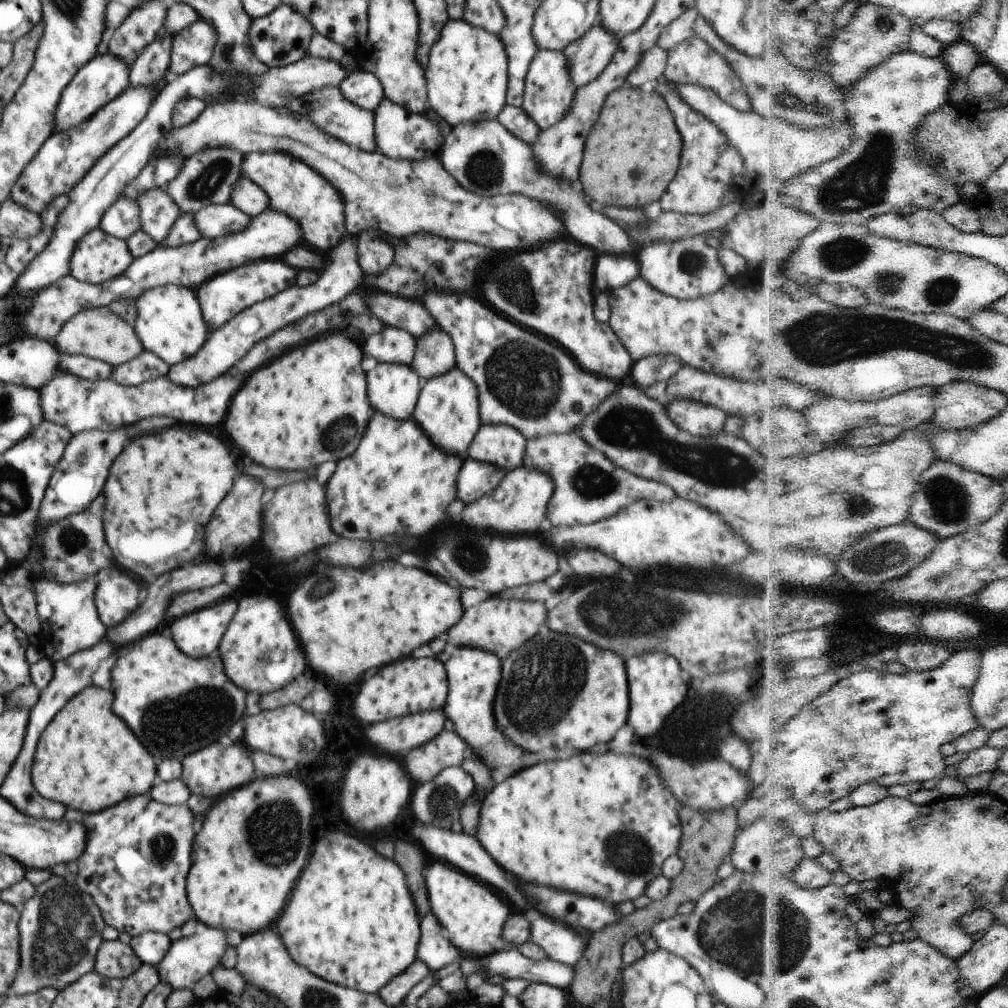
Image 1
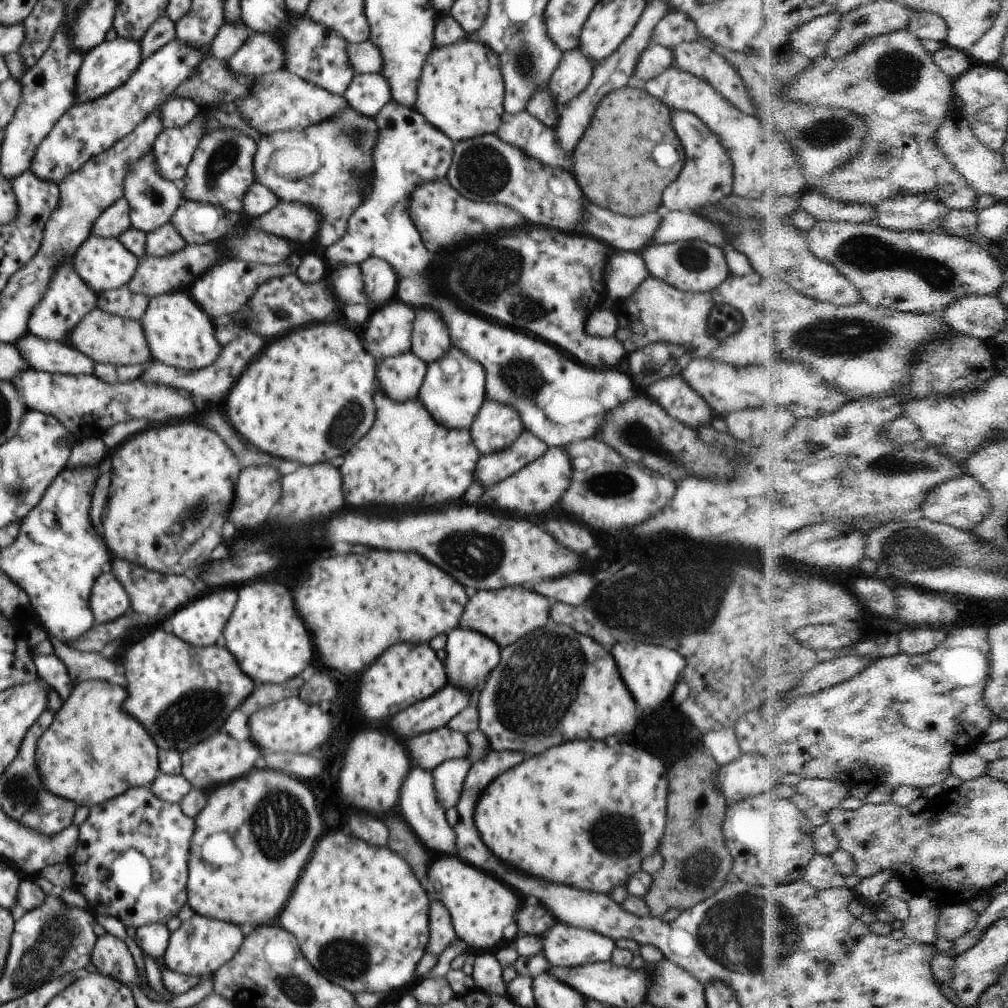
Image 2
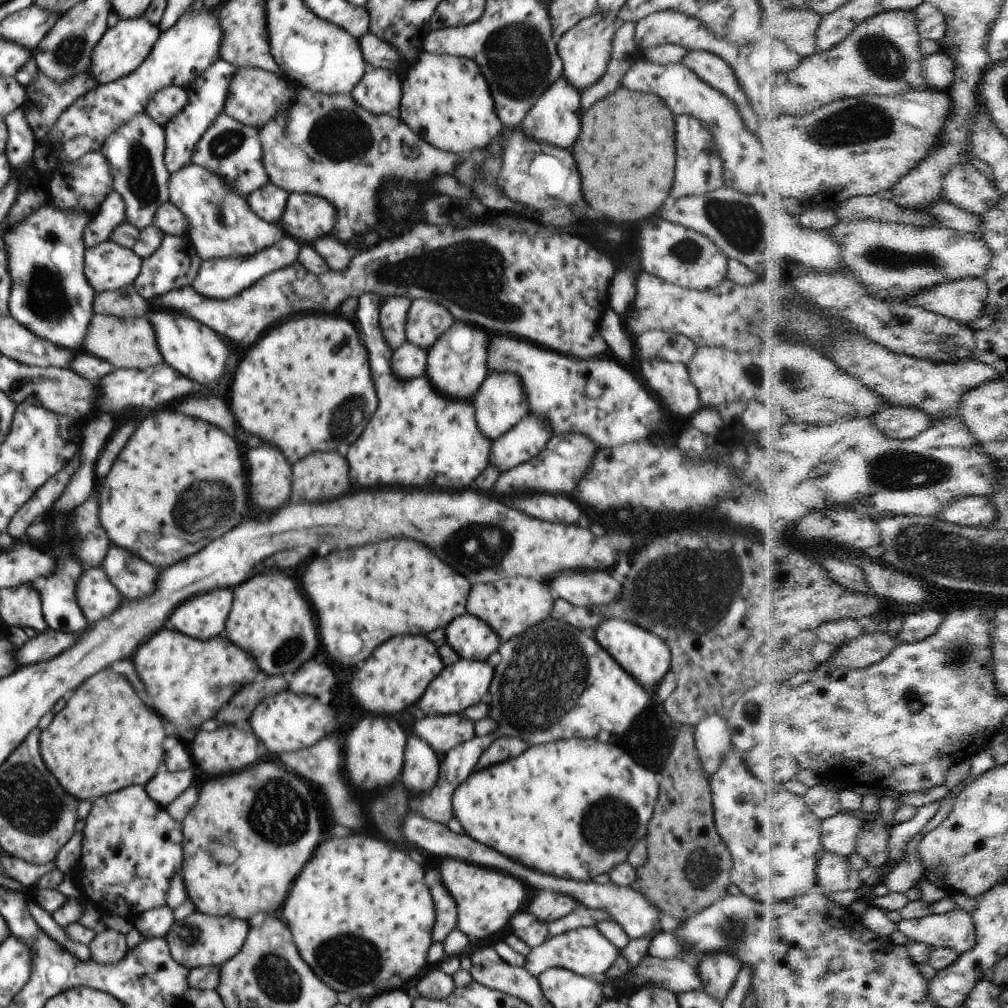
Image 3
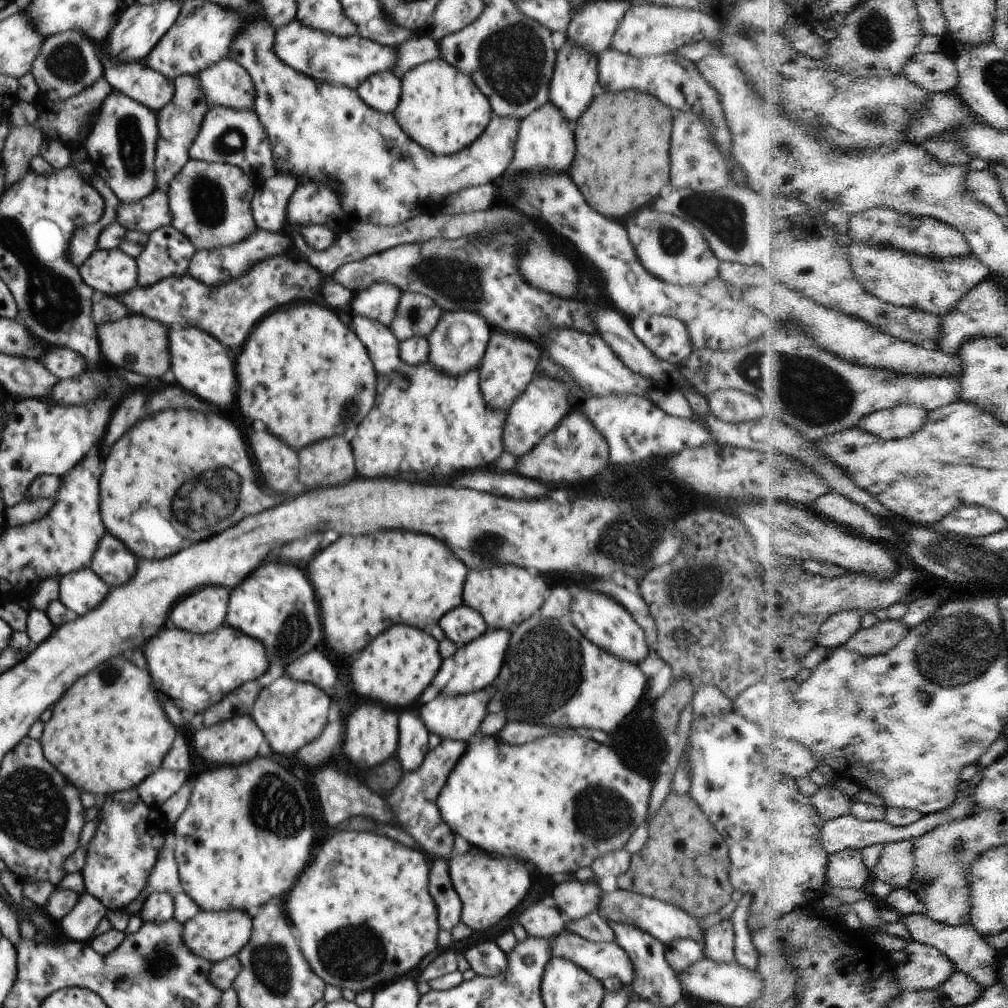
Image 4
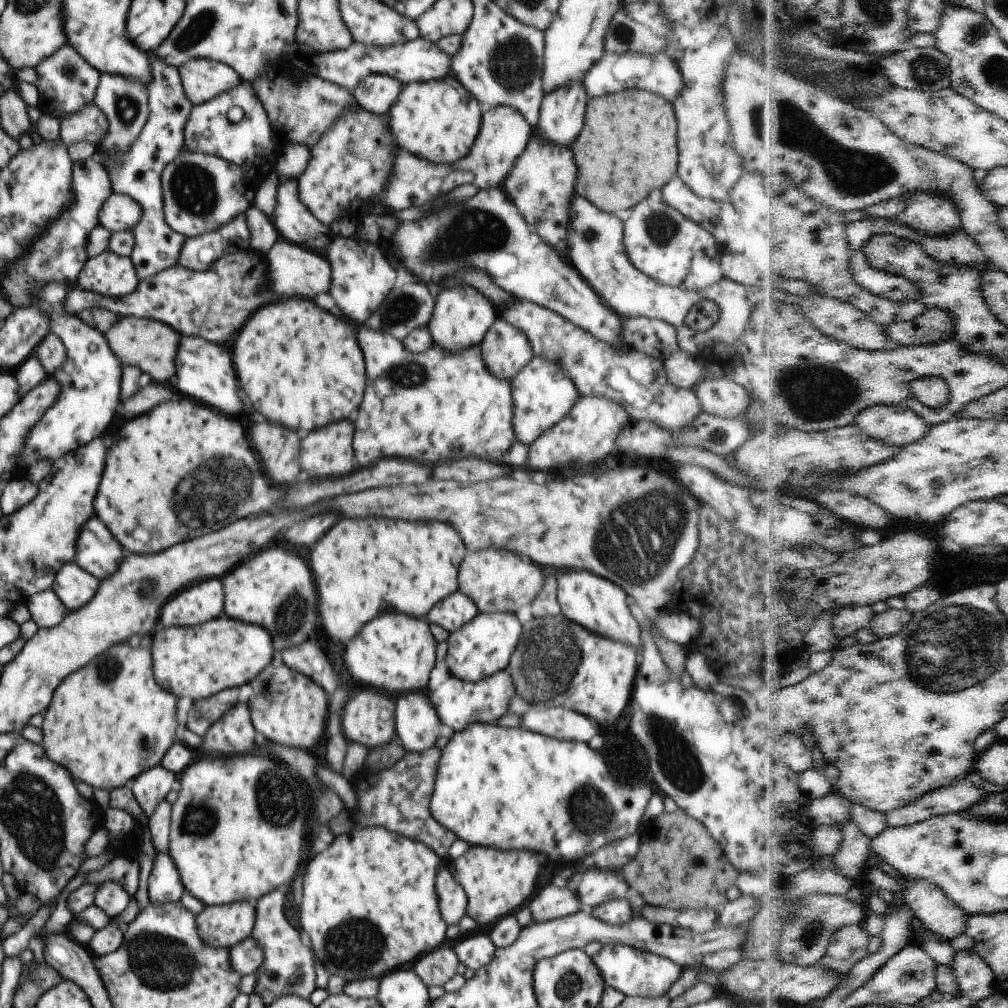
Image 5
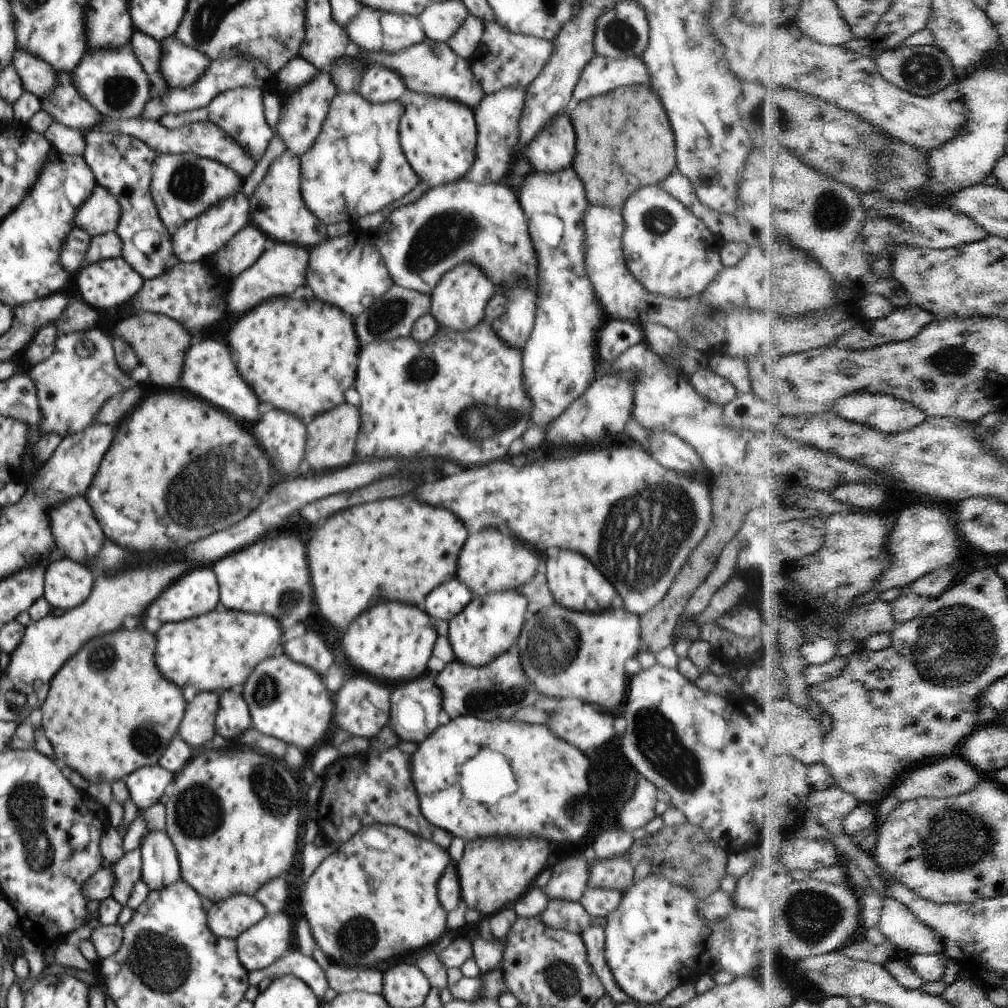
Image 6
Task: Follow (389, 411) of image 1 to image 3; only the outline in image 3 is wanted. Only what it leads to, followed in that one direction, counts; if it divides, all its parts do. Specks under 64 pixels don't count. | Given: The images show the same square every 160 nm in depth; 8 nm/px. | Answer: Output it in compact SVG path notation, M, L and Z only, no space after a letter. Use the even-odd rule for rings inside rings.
M404 342L393 351L391 367L392 372L402 380L421 377L427 369L427 350L422 350L411 342Z

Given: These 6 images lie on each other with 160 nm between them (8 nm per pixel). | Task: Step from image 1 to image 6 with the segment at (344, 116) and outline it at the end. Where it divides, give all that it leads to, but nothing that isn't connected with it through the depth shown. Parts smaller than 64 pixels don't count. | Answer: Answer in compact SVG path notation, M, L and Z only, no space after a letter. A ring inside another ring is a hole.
M174 36L161 41L160 44L163 50L161 75L172 89L185 89L196 84L212 61L199 50L183 45Z

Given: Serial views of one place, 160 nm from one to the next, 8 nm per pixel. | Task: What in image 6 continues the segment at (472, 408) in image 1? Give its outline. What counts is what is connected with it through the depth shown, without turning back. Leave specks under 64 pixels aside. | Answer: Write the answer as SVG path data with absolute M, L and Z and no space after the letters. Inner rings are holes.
M462 263L448 271L432 289L429 313L440 327L454 332L468 331L468 328L474 328L484 320L488 301L494 292L494 284L478 267L472 263Z

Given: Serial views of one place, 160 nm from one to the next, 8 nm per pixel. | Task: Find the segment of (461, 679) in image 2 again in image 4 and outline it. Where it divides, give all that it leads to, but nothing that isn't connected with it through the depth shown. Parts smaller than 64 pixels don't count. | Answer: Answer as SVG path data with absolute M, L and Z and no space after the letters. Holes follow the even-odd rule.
M464 604L456 607L456 610L452 609L452 612L448 612L440 620L440 626L446 637L458 647L471 643L488 630L484 617L477 610Z

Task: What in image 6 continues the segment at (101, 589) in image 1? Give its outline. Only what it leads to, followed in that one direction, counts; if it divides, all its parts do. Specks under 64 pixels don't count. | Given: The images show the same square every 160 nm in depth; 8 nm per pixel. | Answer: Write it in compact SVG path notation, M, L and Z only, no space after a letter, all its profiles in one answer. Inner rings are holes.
M64 557L47 566L43 597L62 612L72 610L90 596L95 577L86 565Z

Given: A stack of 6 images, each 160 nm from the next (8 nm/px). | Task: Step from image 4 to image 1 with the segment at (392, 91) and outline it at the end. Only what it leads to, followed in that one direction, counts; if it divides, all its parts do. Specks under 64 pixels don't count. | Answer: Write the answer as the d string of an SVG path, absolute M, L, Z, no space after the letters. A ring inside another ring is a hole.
M354 70L340 84L339 89L352 104L373 111L385 98L383 86L374 74Z

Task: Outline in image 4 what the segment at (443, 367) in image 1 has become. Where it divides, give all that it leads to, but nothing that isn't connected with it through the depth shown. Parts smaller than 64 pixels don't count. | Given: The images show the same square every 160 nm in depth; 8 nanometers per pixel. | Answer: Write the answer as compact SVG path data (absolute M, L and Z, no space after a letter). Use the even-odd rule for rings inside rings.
M401 293L395 319L389 329L403 340L426 337L438 324L443 310L429 296L420 293Z

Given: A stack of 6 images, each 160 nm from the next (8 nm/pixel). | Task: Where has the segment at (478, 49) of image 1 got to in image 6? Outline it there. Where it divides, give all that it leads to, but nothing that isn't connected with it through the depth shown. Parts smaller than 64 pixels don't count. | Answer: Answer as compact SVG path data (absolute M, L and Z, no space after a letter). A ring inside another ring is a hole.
M408 89L400 100L404 112L400 118L400 142L418 178L428 182L428 186L440 186L460 180L476 158L475 112L454 99L430 96Z

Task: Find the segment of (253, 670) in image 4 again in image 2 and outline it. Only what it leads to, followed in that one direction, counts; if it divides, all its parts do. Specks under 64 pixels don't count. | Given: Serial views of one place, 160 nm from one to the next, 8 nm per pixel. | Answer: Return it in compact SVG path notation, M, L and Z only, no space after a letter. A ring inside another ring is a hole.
M162 629L150 632L126 650L124 674L128 682L128 698L124 700L124 710L144 728L150 728L148 734L158 744L158 748L176 748L180 752L218 733L231 712L244 702L255 686L255 682L240 670L236 659L222 643L194 647L180 642L180 638L176 638L174 633L170 634L169 630L166 634Z

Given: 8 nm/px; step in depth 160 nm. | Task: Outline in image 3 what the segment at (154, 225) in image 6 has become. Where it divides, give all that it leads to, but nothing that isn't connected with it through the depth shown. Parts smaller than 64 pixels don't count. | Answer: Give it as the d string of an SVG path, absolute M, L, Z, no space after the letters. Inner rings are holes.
M218 58L192 84L185 88L188 95L187 105L170 123L163 126L165 130L165 165L170 174L174 174L192 163L191 156L197 142L211 127L216 117L223 112L229 86L237 68L232 63ZM166 235L160 243L160 248L152 256L143 259L141 262L140 274L133 282L133 285L140 293L140 296L143 296L147 301L151 301L170 291L190 287L202 261L188 236Z

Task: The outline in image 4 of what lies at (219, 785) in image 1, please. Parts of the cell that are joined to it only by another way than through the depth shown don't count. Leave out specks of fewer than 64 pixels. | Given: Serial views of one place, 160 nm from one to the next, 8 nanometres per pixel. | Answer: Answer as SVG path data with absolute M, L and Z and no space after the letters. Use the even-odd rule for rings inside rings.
M248 715L205 726L193 731L191 737L194 752L214 764L242 764L246 758L256 758L265 738Z

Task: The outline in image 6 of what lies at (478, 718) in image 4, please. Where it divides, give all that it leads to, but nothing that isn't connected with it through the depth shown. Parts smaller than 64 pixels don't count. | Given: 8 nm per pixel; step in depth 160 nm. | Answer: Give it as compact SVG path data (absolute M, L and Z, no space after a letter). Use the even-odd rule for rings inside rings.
M512 652L504 653L486 666L478 668L454 660L434 679L443 696L444 712L450 716L451 720L458 718L458 716L468 716L468 714L482 718L482 720L496 720L496 718L508 720L520 708L532 706L534 702L538 702L539 705L540 700L544 698L526 680L526 674L522 672L520 660ZM494 696L504 696L504 698L494 698Z

